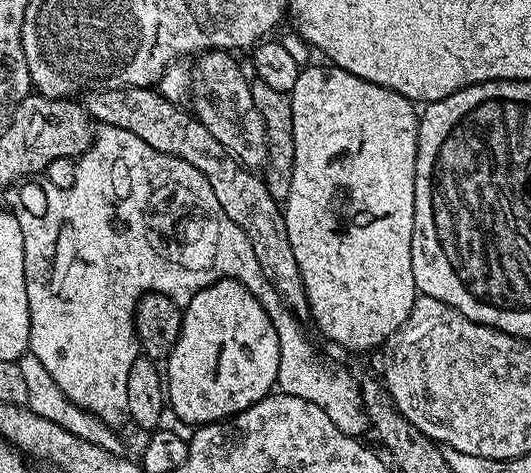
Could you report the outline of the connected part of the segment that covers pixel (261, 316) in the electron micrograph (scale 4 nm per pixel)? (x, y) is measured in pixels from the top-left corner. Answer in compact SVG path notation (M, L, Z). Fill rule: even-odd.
M215 280L210 286L198 290L198 294L194 294L190 298L190 302L183 305L182 311L184 317L182 318L180 337L174 346L174 350L166 358L166 365L168 364L168 372L166 368L166 404L170 409L171 415L173 412L182 423L192 424L191 426L215 424L236 416L238 412L246 411L247 408L257 404L262 397L269 395L277 387L276 379L278 378L278 362L280 361L278 332L274 330L274 322L270 322L264 307L257 302L254 294L250 294L250 290L246 290L244 284L240 284L237 280Z

